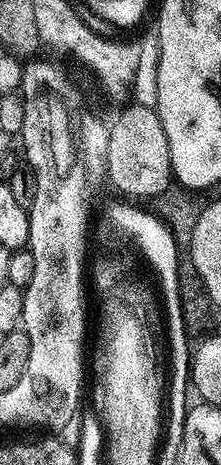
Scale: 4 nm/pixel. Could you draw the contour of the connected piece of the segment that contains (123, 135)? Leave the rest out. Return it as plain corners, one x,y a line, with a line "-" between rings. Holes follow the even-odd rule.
143,104
126,105
110,125
108,181
127,198
155,198
171,186
170,147
156,109
-
135,196
135,197
131,197

